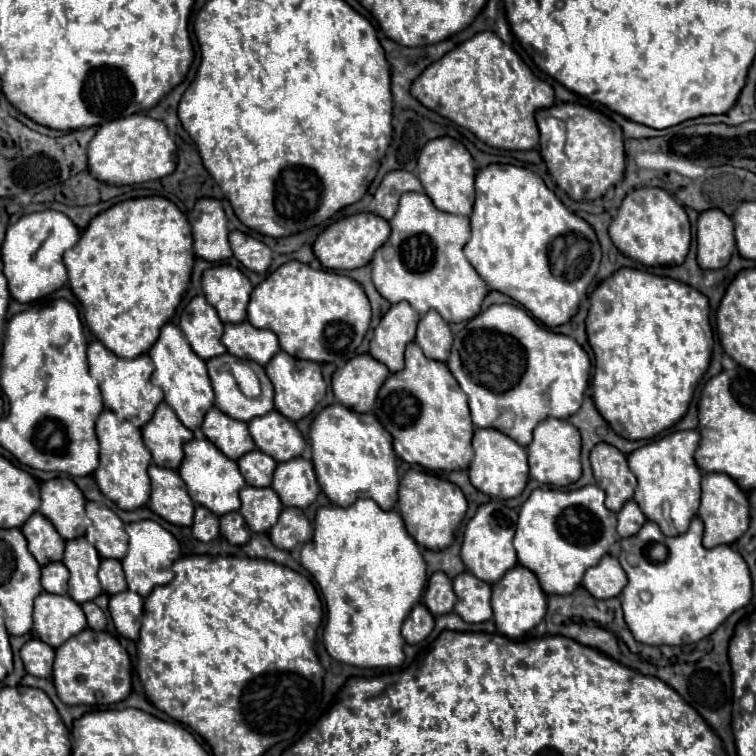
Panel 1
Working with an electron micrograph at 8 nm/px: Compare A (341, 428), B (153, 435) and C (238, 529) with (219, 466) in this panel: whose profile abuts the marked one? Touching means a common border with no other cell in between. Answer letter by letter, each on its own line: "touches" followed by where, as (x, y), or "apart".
A: apart
B: touches (184, 451)
C: touches (228, 512)

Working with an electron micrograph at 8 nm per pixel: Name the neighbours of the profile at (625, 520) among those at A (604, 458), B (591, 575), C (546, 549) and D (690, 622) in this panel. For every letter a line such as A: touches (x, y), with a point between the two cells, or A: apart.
A: touches (622, 506)
B: apart
C: touches (616, 525)
D: touches (635, 534)

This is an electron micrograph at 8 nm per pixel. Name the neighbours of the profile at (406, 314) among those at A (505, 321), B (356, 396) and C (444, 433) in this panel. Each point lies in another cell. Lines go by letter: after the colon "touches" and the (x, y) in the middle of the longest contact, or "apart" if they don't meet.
A: apart
B: touches (380, 361)
C: touches (404, 358)

